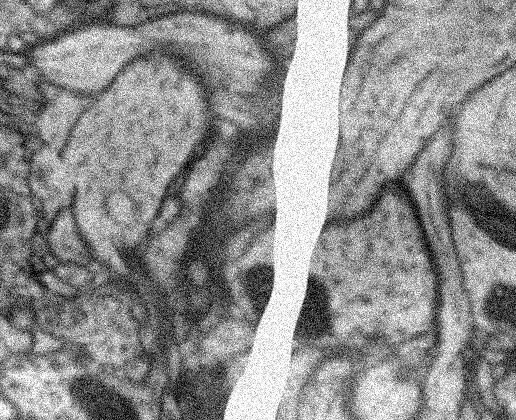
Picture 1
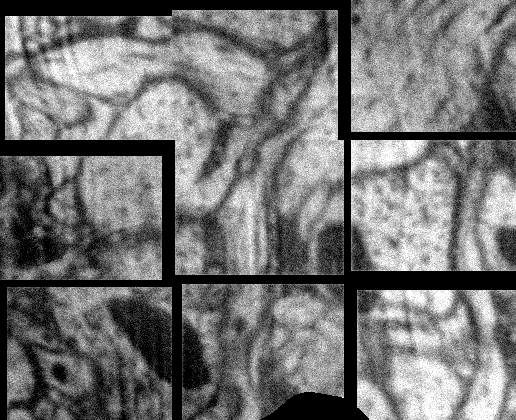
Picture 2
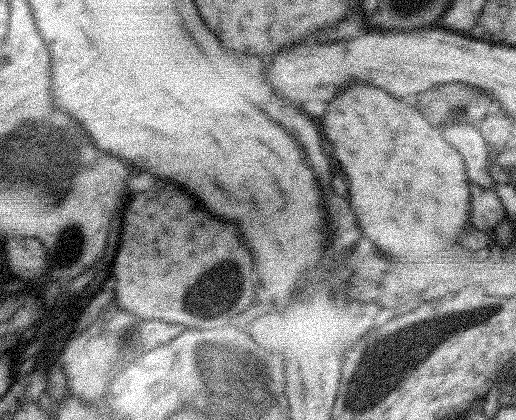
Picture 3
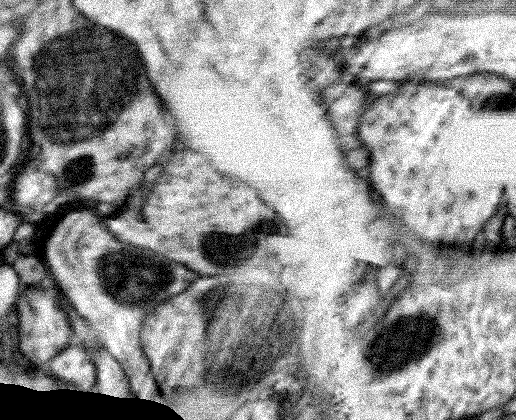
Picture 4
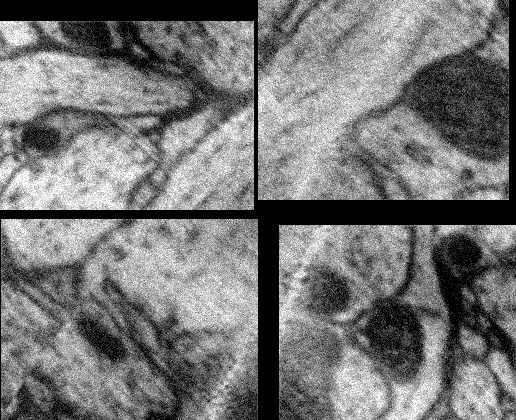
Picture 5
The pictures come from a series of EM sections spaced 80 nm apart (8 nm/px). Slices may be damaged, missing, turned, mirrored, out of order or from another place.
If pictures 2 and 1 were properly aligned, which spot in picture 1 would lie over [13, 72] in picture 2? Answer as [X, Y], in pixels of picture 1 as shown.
[4, 99]

